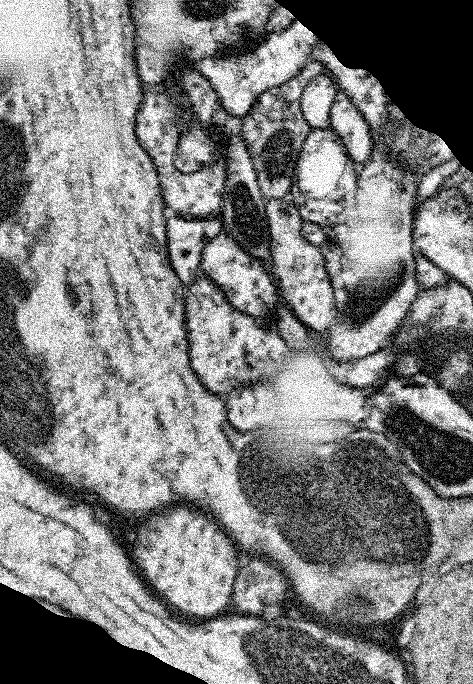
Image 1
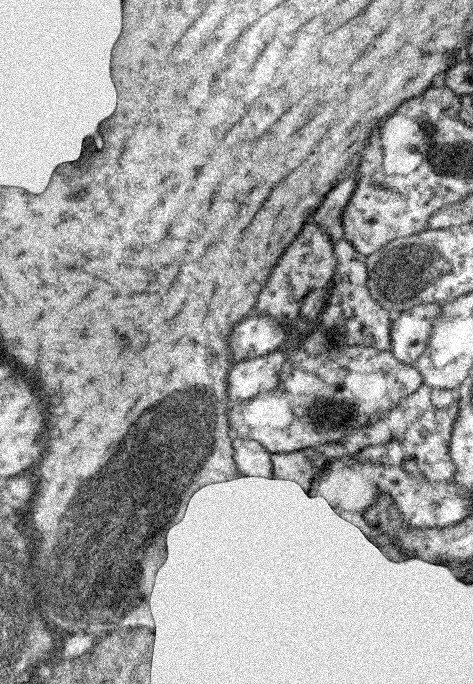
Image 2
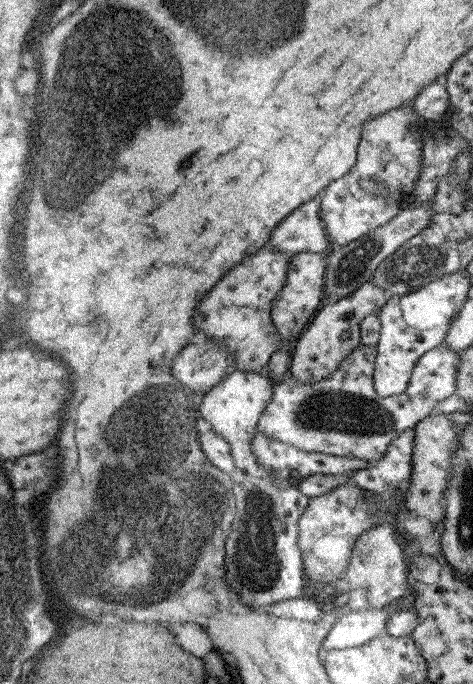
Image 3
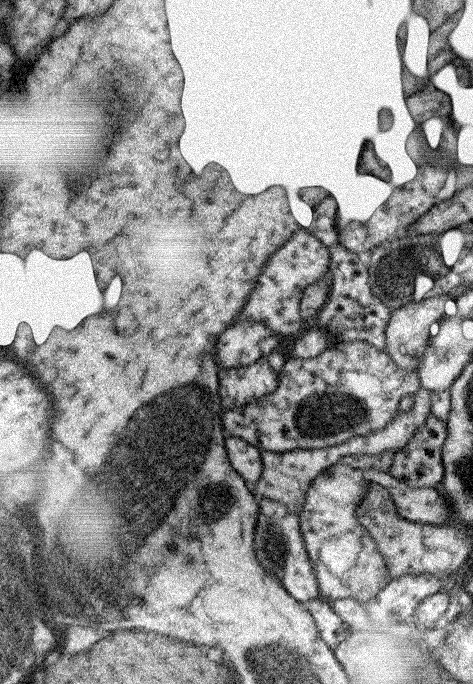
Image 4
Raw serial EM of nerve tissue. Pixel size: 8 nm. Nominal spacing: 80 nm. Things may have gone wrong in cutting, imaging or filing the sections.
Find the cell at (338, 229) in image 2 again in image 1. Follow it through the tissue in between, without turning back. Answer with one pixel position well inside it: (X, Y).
(188, 238)

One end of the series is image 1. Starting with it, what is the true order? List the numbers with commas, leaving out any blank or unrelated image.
1, 3, 4, 2

